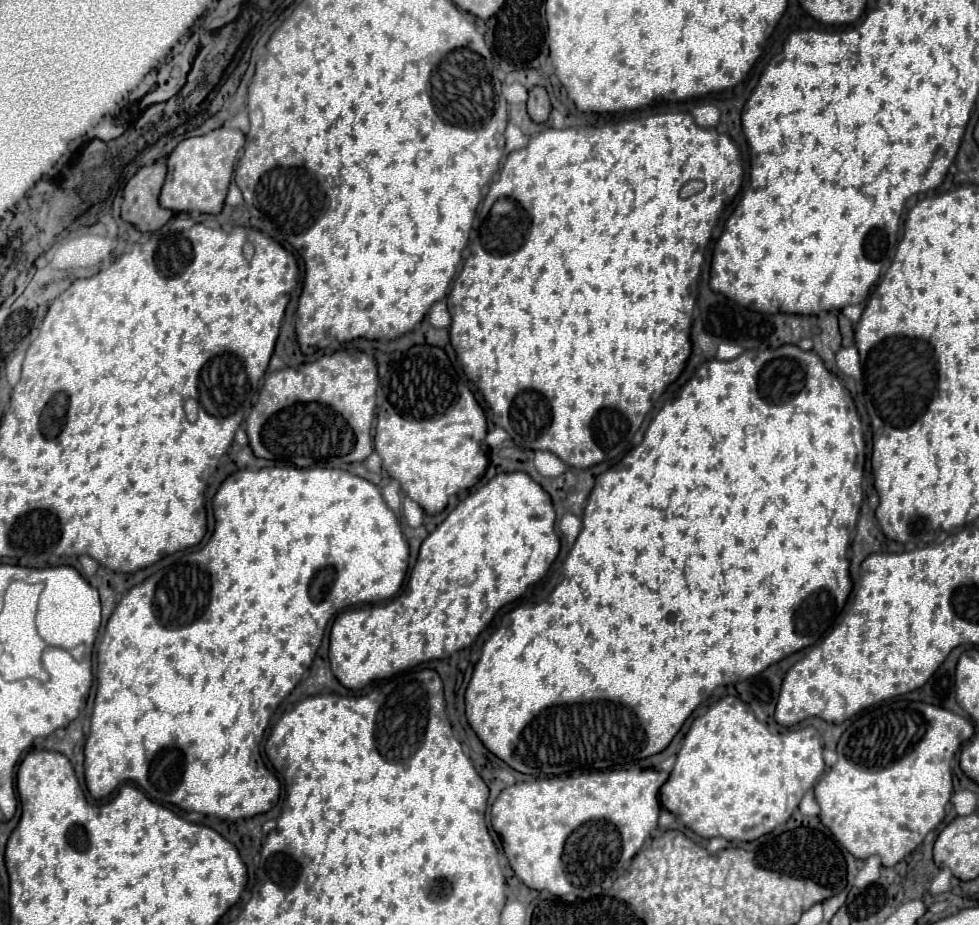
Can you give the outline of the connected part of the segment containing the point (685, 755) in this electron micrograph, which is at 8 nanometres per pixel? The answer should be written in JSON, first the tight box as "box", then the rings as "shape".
{"box":[659,695,825,841],"shape":[[[727,695],[709,711],[697,717],[677,753],[677,763],[659,791],[661,805],[675,813],[691,831],[701,837],[725,837],[727,841],[753,841],[783,825],[797,809],[801,797],[825,771],[823,743],[815,727],[801,727],[785,733],[771,733],[771,725],[755,719],[751,707],[739,697]]]}

